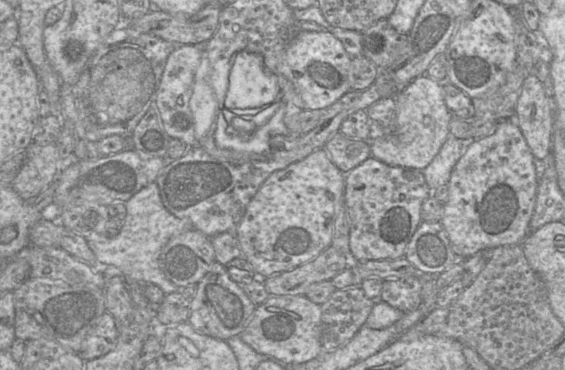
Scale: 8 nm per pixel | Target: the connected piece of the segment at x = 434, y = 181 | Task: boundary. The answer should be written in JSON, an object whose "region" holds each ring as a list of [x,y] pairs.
{"region":[[[449,135],[433,160],[421,170],[432,191],[448,184],[451,172],[465,152],[468,143],[469,141],[462,141]]]}

